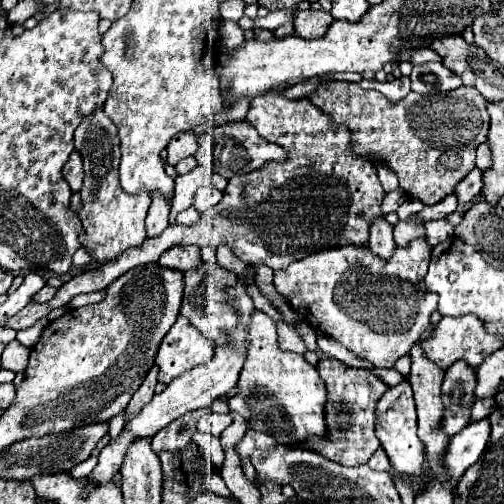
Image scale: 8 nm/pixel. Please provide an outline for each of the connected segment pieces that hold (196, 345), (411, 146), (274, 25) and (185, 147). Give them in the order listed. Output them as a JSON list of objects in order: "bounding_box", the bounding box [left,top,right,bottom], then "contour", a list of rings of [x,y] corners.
[{"bounding_box":[155,316,215,382],"contour":[[[177,316],[177,322],[165,334],[155,364],[159,366],[159,382],[171,382],[193,366],[205,364],[215,356],[215,344],[195,330],[187,318]]]},{"bounding_box":[305,82,489,204],"contour":[[[325,82],[305,98],[313,106],[321,108],[321,112],[325,112],[335,126],[345,126],[351,132],[351,148],[357,156],[377,156],[397,174],[399,188],[423,204],[437,204],[451,194],[455,184],[475,166],[475,148],[487,140],[489,114],[485,108],[485,98],[473,86],[461,86],[451,92],[427,96],[409,92],[403,100],[391,104],[381,92],[363,90],[357,82]]]},{"bounding_box":[253,12,287,30],"contour":[[[269,12],[265,18],[255,18],[253,20],[253,28],[261,28],[261,30],[277,30],[283,22],[287,20],[287,14],[285,12]]]},{"bounding_box":[167,132,199,164],"contour":[[[183,132],[179,136],[175,136],[171,140],[171,144],[167,146],[167,162],[169,164],[177,164],[179,160],[187,158],[187,156],[193,156],[199,148],[199,142],[197,142],[197,136],[193,132]]]}]

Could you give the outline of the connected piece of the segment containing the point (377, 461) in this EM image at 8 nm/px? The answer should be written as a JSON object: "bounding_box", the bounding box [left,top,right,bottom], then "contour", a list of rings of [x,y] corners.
{"bounding_box":[367,448,391,470],"contour":[[[379,448],[379,450],[371,456],[371,460],[367,462],[367,466],[369,466],[371,470],[391,470],[391,462],[389,462],[387,454],[383,452],[383,448]]]}

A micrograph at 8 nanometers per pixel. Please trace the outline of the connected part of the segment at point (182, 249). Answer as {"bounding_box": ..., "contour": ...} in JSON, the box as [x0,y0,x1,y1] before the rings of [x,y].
{"bounding_box":[159,246,201,270],"contour":[[[173,246],[167,252],[163,252],[163,256],[159,258],[159,264],[165,268],[175,268],[175,270],[191,270],[197,268],[201,264],[201,256],[199,256],[199,248],[195,246]]]}

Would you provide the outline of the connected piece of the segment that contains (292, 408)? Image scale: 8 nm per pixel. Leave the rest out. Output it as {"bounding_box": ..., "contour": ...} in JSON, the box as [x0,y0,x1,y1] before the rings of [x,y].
{"bounding_box":[229,310,325,444],"contour":[[[255,310],[251,314],[251,320],[247,324],[247,358],[239,374],[237,388],[239,392],[229,400],[229,406],[239,412],[247,422],[263,422],[263,424],[253,424],[253,430],[267,432],[273,436],[279,444],[293,444],[295,440],[305,440],[305,436],[325,436],[325,420],[323,420],[323,404],[325,404],[325,384],[317,372],[315,366],[311,366],[301,354],[295,352],[285,352],[279,348],[277,340],[277,324],[265,314]]]}

